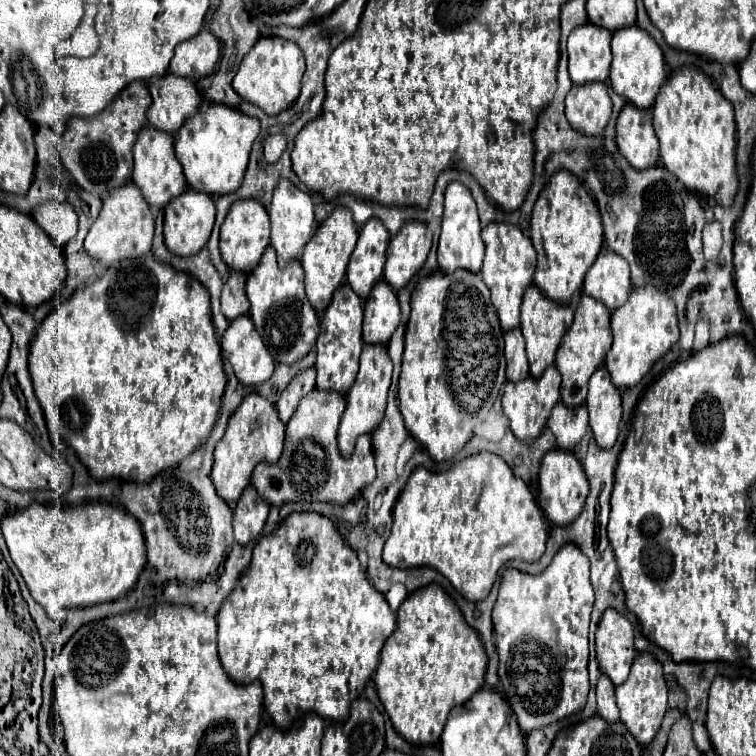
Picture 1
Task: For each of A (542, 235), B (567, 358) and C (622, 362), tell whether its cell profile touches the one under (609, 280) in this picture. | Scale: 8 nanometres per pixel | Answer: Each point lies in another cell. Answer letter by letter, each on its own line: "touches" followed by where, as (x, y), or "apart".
A: touches (589, 267)
B: touches (598, 299)
C: touches (625, 302)

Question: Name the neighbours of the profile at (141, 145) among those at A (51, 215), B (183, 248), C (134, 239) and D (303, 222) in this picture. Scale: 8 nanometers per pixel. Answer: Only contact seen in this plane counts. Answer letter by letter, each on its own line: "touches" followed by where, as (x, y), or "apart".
A: apart
B: touches (175, 197)
C: touches (142, 194)
D: apart

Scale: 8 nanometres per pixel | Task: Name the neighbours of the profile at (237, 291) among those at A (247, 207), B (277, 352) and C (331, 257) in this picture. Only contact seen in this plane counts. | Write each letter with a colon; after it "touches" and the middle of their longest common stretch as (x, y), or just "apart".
A: touches (239, 270)
B: touches (246, 295)
C: apart

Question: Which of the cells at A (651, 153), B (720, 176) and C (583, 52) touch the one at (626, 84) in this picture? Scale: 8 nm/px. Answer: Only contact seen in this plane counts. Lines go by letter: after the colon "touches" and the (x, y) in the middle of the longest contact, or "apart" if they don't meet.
A: touches (637, 106)
B: touches (659, 90)
C: touches (611, 57)

